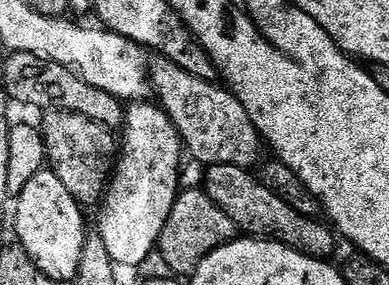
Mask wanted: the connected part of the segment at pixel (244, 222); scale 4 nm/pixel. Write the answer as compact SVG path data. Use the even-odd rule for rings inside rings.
M212 163L206 171L205 190L208 197L233 220L240 232L251 237L270 239L273 243L283 243L314 259L327 261L332 258L330 255L335 251L337 235L322 218L302 215L297 213L297 209L285 205L285 201L281 201L277 193L266 187L262 178L255 176L254 179L252 172L246 167Z

